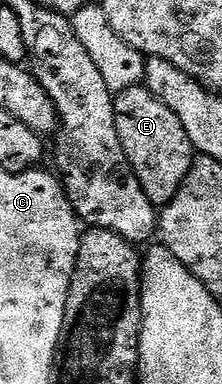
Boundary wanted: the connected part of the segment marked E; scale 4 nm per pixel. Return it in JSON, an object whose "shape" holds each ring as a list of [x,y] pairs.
{"shape":[[[146,86],[130,88],[124,92],[116,92],[114,93],[114,98],[117,138],[121,138],[121,146],[125,150],[125,158],[129,158],[129,166],[133,166],[133,174],[137,174],[137,182],[141,182],[141,190],[145,190],[145,198],[149,198],[149,202],[155,205],[156,209],[162,210],[167,207],[169,202],[173,202],[173,198],[177,198],[177,190],[181,190],[181,186],[191,169],[191,163],[197,155],[195,147],[189,142],[189,134],[185,134],[185,126],[181,126],[181,118],[177,118],[177,114],[173,114],[173,110],[169,110],[169,106],[165,106],[163,100],[158,100]]]}

